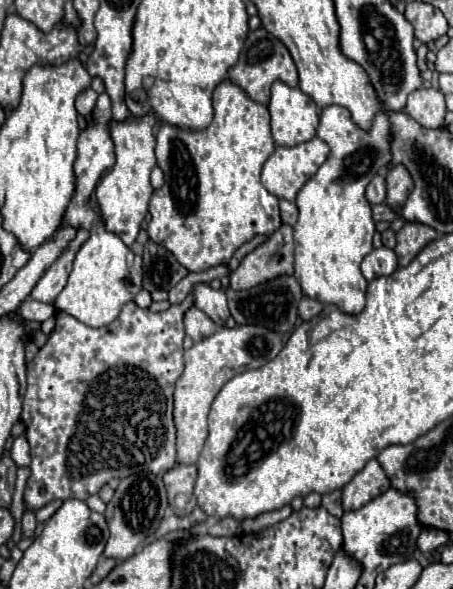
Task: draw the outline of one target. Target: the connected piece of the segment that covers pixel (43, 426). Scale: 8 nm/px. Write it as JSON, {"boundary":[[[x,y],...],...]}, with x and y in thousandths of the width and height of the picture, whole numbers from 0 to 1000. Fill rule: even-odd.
{"boundary":[[[415,503],[411,513],[377,518],[366,530],[336,530],[327,523],[300,520],[300,513],[283,513],[269,523],[265,537],[247,550],[225,553],[225,557],[199,557],[146,530],[124,530],[124,553],[119,553],[106,581],[97,584],[97,591],[88,591],[84,604],[71,615],[62,615],[62,662],[53,672],[53,696],[49,696],[49,720],[57,727],[53,740],[66,754],[66,774],[71,774],[66,812],[57,822],[62,829],[53,832],[53,852],[57,852],[62,866],[84,866],[124,846],[155,846],[159,842],[159,846],[185,849],[190,842],[212,839],[247,812],[278,812],[283,805],[300,805],[313,798],[331,798],[331,801],[358,808],[375,795],[389,791],[389,761],[384,761],[389,723],[380,713],[380,666],[384,666],[384,649],[406,632],[402,577],[411,567],[406,567],[402,537],[406,537],[411,523],[419,523],[419,520],[424,520],[424,503]]]}

